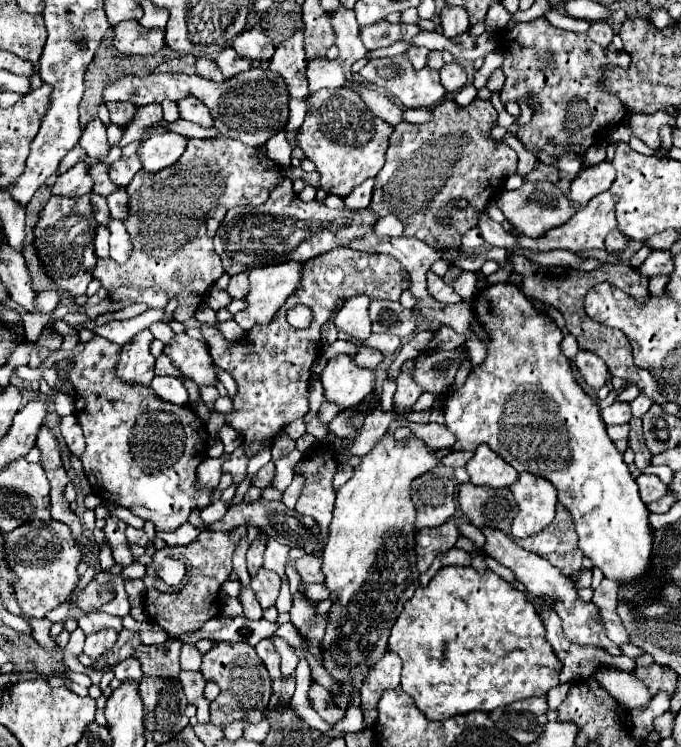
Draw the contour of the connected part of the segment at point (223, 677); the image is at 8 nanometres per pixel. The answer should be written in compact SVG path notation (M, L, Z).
M215 643L215 647L203 655L203 669L207 681L215 681L221 687L219 697L211 703L211 723L225 729L229 723L247 719L257 723L263 719L271 697L271 677L263 661L255 655L255 649L247 643Z

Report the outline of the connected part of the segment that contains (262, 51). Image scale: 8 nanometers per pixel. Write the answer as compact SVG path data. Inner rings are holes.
M251 27L233 39L233 49L253 61L269 61L275 53L275 45L265 35L265 29Z

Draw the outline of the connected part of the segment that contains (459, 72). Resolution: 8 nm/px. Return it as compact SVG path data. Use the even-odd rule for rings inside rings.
M457 61L445 63L445 65L441 67L439 73L441 73L441 83L443 83L443 87L447 89L447 93L455 93L455 91L459 91L459 89L465 85L465 81L467 81L465 67L459 65Z

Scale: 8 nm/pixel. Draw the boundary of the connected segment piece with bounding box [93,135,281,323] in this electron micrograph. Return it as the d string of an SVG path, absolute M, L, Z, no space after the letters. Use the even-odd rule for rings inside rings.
M225 135L213 139L191 139L177 163L157 173L141 169L133 183L126 187L129 217L125 227L135 243L135 251L125 265L111 259L99 259L93 277L109 291L121 285L139 289L159 287L169 295L169 299L175 297L179 301L175 319L181 323L191 319L207 289L223 275L221 259L213 251L213 237L225 211L229 207L265 203L279 181L281 169L267 157L265 145L247 147ZM147 205L151 205L151 227L147 227Z

